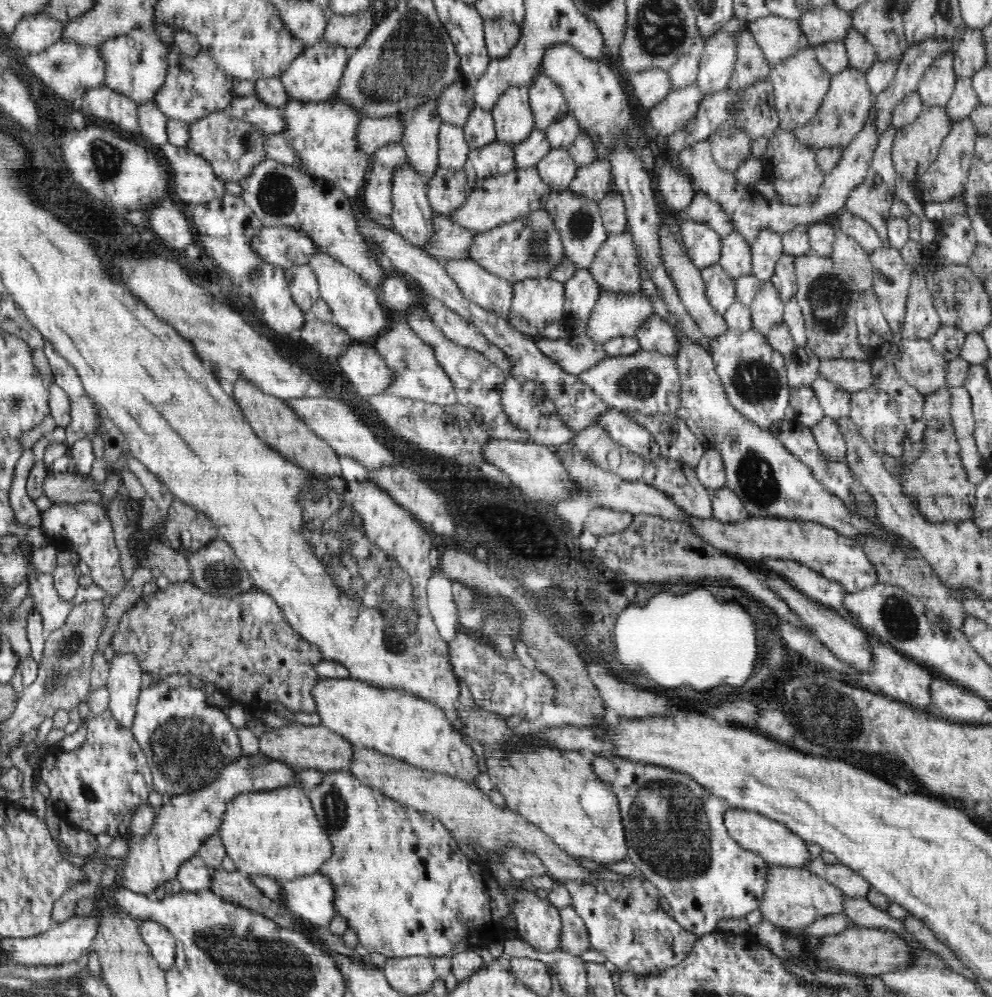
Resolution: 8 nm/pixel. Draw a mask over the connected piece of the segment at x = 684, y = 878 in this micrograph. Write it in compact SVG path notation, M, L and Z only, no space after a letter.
M593 757L592 769L600 781L612 785L618 797L627 858L634 863L638 873L662 892L670 905L670 915L684 930L696 934L699 939L715 932L719 920L745 918L752 910L758 910L766 886L767 862L730 837L725 826L725 815L732 808L728 801L708 792L686 773L626 757Z

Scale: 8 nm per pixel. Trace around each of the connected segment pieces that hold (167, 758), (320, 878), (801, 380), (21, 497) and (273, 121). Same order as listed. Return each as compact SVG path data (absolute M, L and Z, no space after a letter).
M164 679L149 682L140 692L134 725L130 731L144 751L153 774L154 789L160 795L176 797L203 790L218 778L220 770L241 757L242 746L237 728L229 722L229 718L220 708L210 702L203 689L192 688L190 684L174 689Z
M317 871L291 881L281 881L281 900L303 922L327 926L335 916L334 889L330 879Z
M796 346L794 352L785 358L789 387L811 386L819 377L819 361L808 346Z
M36 441L35 444L22 452L9 488L9 505L13 510L13 517L19 526L27 528L41 528L39 508L26 490L26 483L32 466L44 456L48 444Z
M256 95L234 97L224 110L232 118L239 118L268 134L285 132L281 109L264 104Z

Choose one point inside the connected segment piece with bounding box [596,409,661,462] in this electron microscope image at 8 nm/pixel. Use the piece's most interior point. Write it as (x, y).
(622, 428)

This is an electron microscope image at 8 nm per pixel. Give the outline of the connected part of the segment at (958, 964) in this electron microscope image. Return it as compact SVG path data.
M908 913L906 918L900 918L900 921L904 923L904 927L912 933L912 937L916 941L920 941L924 947L930 949L933 954L936 954L938 957L942 958L946 964L956 973L964 975L972 981L976 981L975 974L964 966L964 964L952 953L944 942L936 938L936 935L930 930L918 917Z

